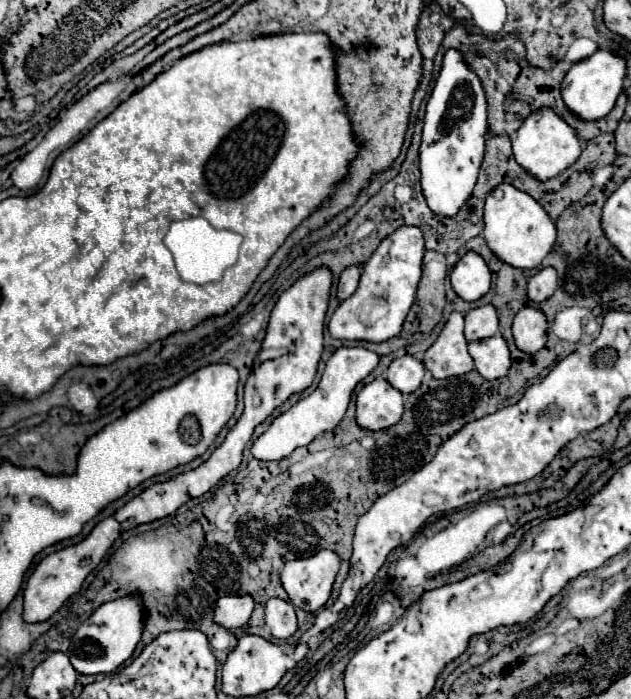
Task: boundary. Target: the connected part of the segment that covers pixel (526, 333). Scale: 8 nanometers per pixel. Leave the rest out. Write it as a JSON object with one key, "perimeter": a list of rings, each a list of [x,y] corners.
{"perimeter":[[[525,306],[513,320],[513,338],[519,350],[535,354],[547,342],[547,318],[539,308]]]}

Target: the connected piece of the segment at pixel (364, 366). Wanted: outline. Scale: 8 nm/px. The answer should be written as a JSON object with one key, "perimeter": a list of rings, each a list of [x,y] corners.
{"perimeter":[[[363,346],[337,348],[333,352],[333,356],[329,358],[329,362],[325,364],[319,386],[307,398],[297,400],[287,412],[279,414],[271,422],[271,426],[253,442],[251,454],[257,460],[283,460],[295,448],[307,446],[319,434],[333,430],[339,424],[339,420],[343,418],[343,414],[347,412],[347,406],[349,406],[349,400],[351,400],[351,394],[353,394],[355,386],[367,374],[371,374],[371,370],[377,366],[377,362],[379,362],[379,356],[375,352],[363,348]]]}

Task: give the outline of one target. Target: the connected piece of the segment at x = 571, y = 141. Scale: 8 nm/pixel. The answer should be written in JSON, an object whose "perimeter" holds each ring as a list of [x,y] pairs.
{"perimeter":[[[543,108],[535,110],[527,116],[527,120],[521,124],[521,128],[513,136],[513,154],[515,160],[535,178],[547,180],[563,170],[567,170],[579,156],[581,156],[581,138],[577,136],[577,130],[571,128],[555,110]]]}

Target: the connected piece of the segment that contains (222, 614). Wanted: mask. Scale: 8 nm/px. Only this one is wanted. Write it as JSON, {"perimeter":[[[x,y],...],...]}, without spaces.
{"perimeter":[[[249,594],[243,596],[221,596],[215,604],[215,622],[227,630],[243,628],[253,612],[255,600]]]}

